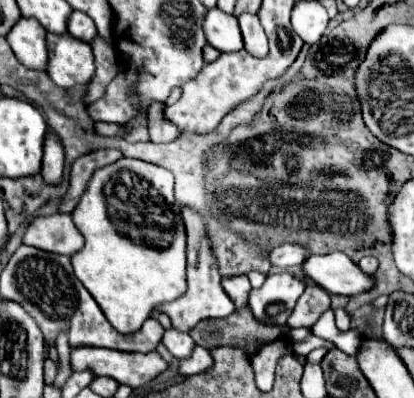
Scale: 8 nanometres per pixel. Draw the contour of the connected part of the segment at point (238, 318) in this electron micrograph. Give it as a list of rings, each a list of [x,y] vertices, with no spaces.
[[[242,307],[224,319],[206,319],[200,321],[188,333],[196,345],[204,349],[216,349],[222,345],[240,345],[246,347],[248,355],[254,355],[260,345],[278,339],[280,327],[266,325],[254,319],[250,307]]]

